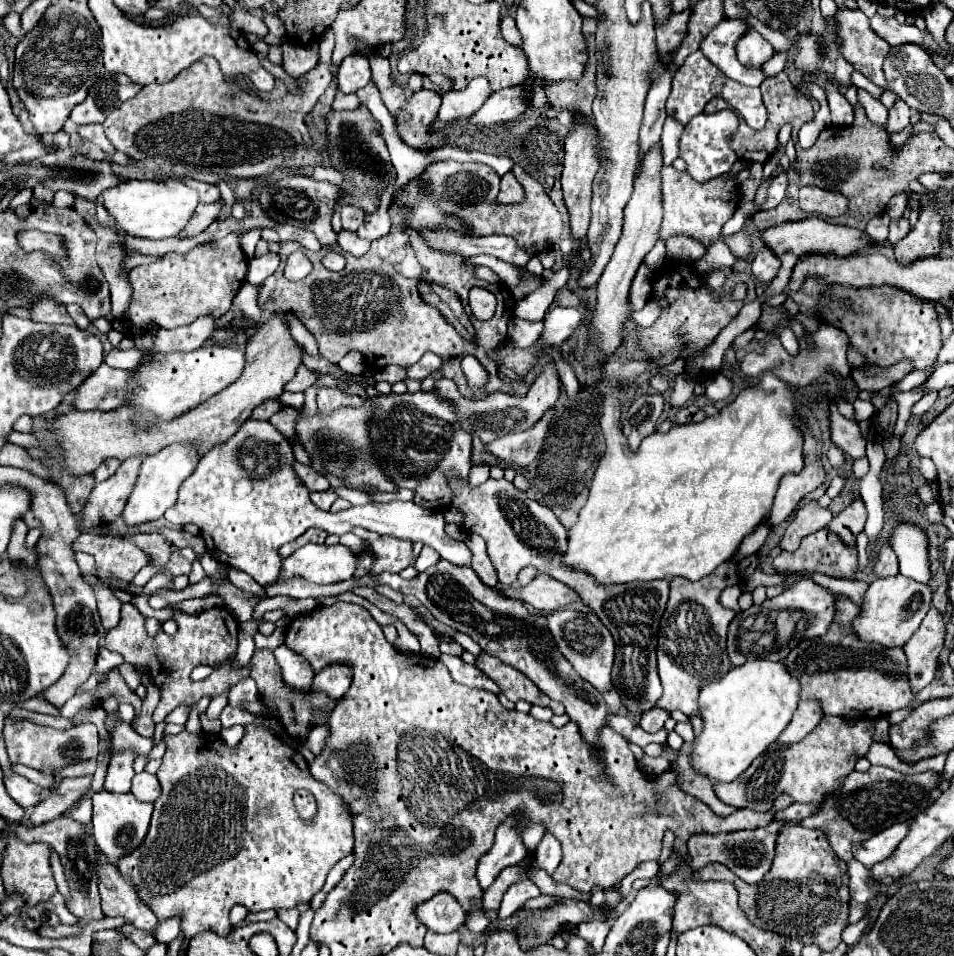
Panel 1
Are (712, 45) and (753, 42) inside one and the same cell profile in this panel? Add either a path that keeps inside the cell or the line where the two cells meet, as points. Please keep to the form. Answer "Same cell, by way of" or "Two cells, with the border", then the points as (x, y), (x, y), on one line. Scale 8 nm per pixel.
Two cells, with the border (750, 27), (750, 32), (746, 33), (746, 36), (743, 36), (738, 41), (737, 58), (747, 68), (758, 69), (763, 67)

